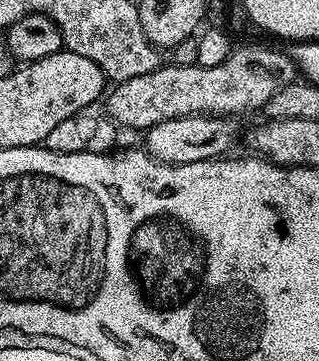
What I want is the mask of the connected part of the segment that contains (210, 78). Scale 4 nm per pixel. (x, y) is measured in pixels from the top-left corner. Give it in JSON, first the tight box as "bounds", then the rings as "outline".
{"bounds":[107,46,296,129],"outline":[[[238,46],[222,64],[175,66],[165,63],[151,73],[116,84],[108,92],[107,110],[109,118],[122,128],[140,129],[154,127],[159,121],[169,121],[174,117],[201,114],[238,117],[247,111],[262,110],[283,85],[294,82],[296,77],[296,67],[286,52],[267,47]]]}

